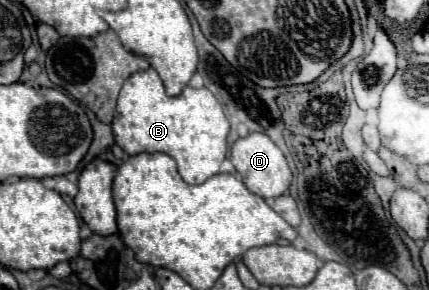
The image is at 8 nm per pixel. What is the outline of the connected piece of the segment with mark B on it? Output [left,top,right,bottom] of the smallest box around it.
[113,68,253,184]

